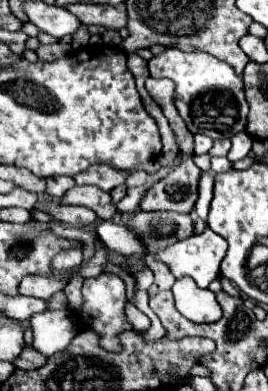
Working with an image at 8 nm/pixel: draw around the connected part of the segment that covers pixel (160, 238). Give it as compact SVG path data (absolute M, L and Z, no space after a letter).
M135 211L131 215L131 229L139 235L145 247L145 265L155 273L155 283L149 287L149 297L157 295L161 289L171 289L175 277L169 267L157 261L157 251L165 249L179 239L193 235L193 221L189 215L177 215L171 211L165 213L147 213Z

